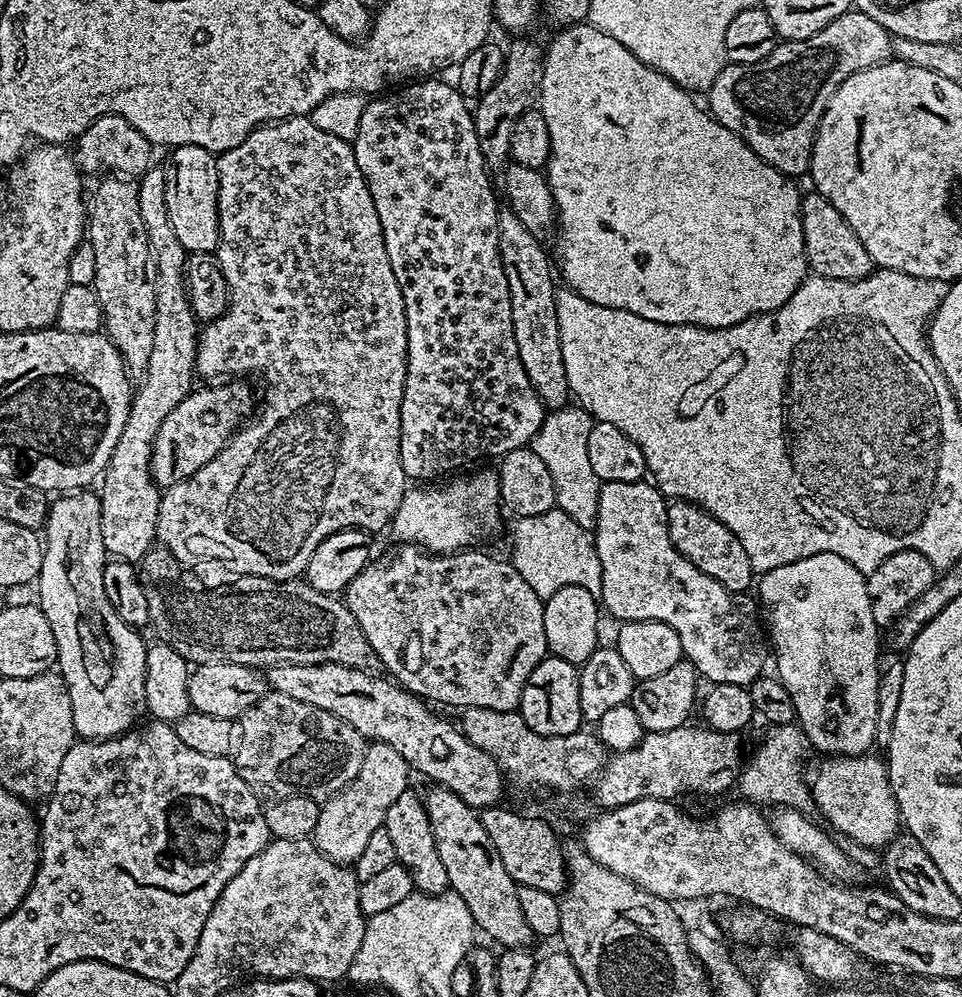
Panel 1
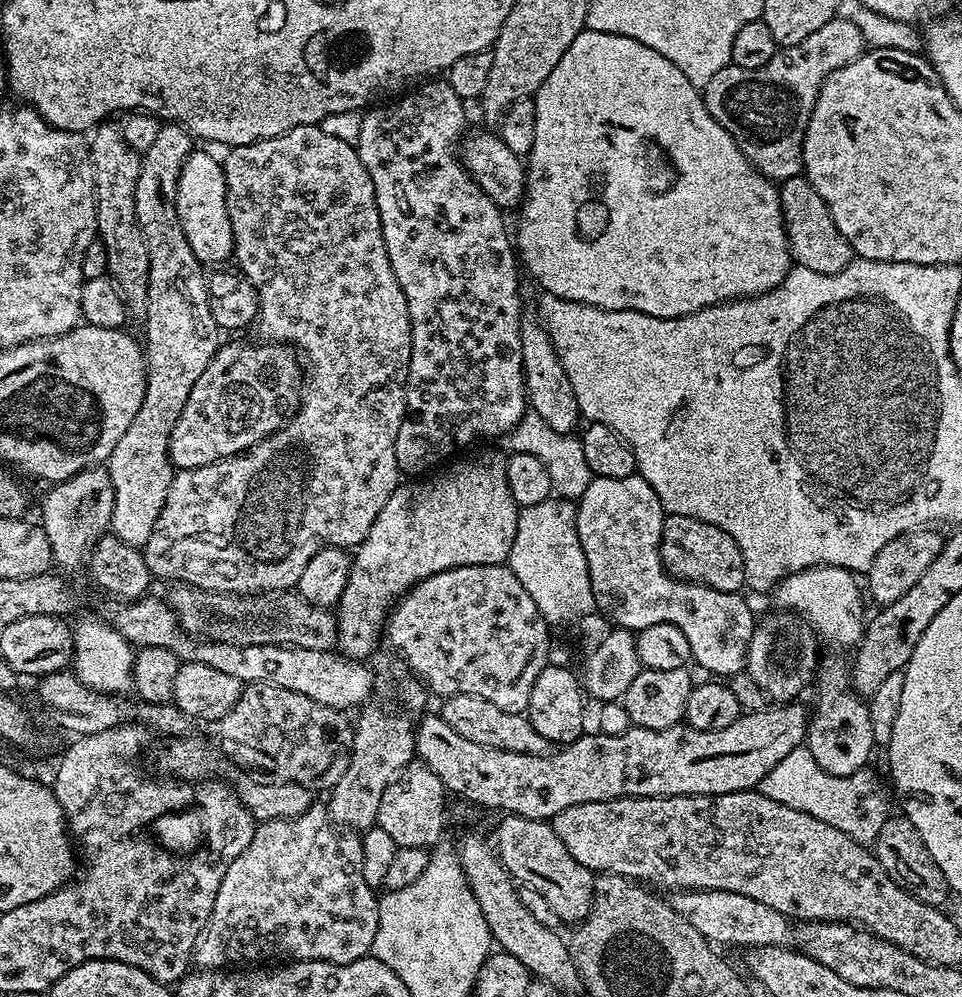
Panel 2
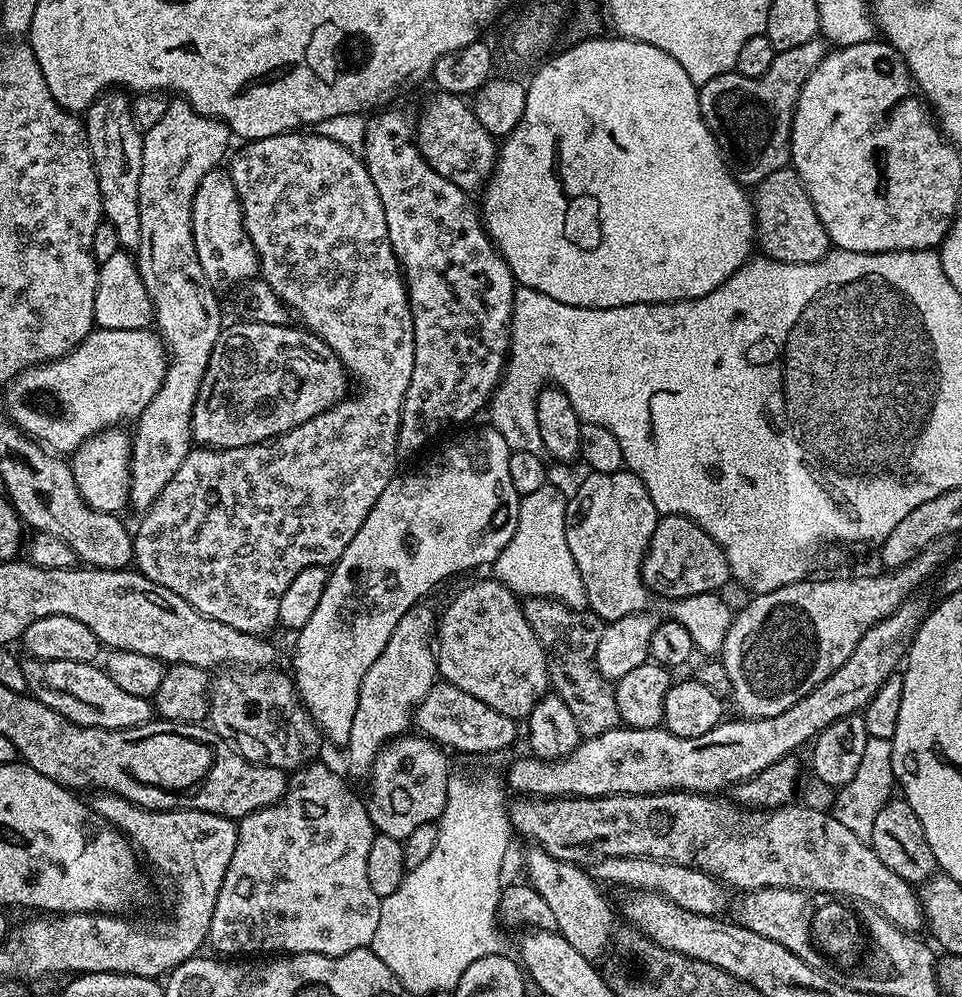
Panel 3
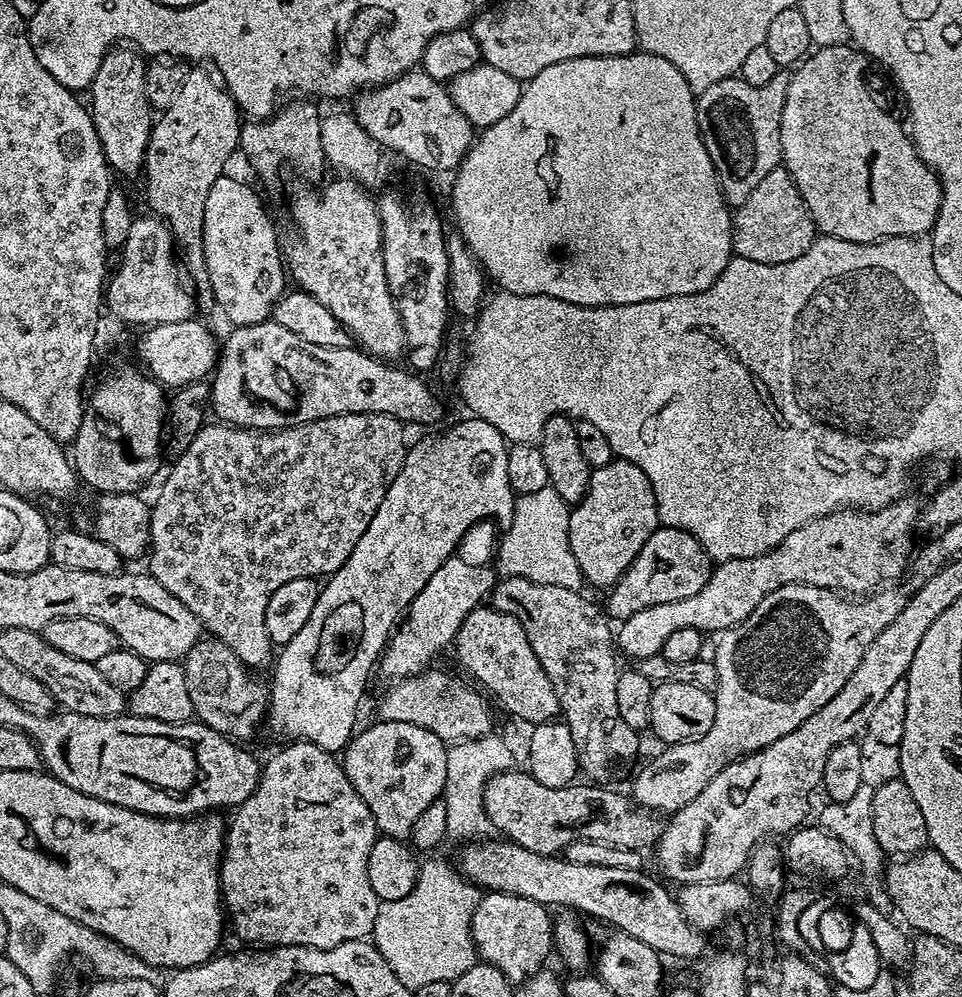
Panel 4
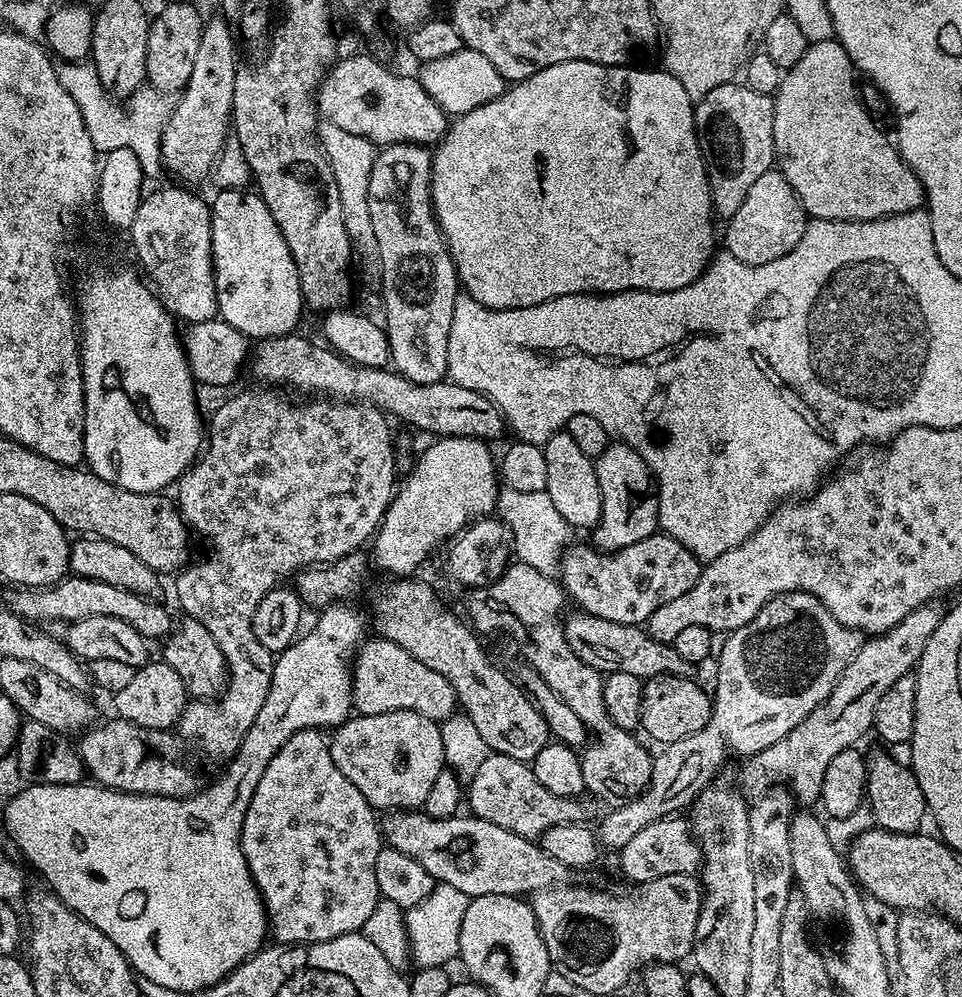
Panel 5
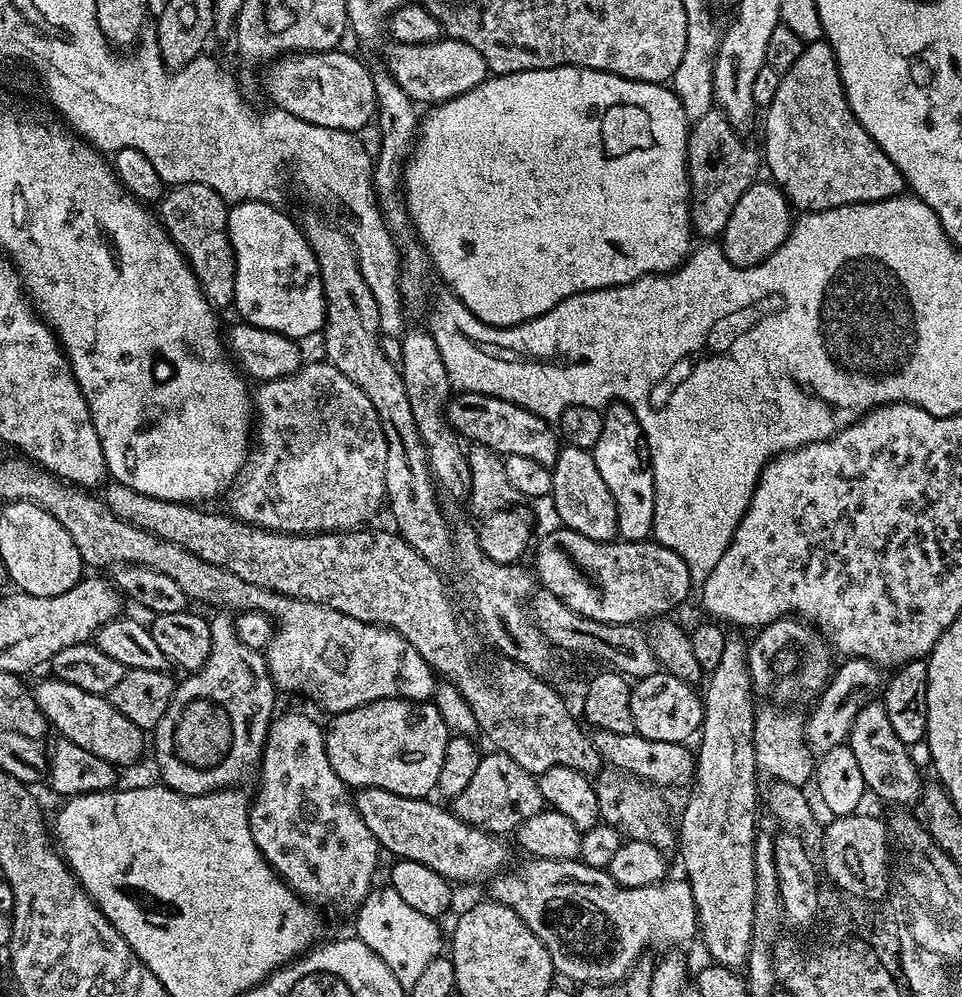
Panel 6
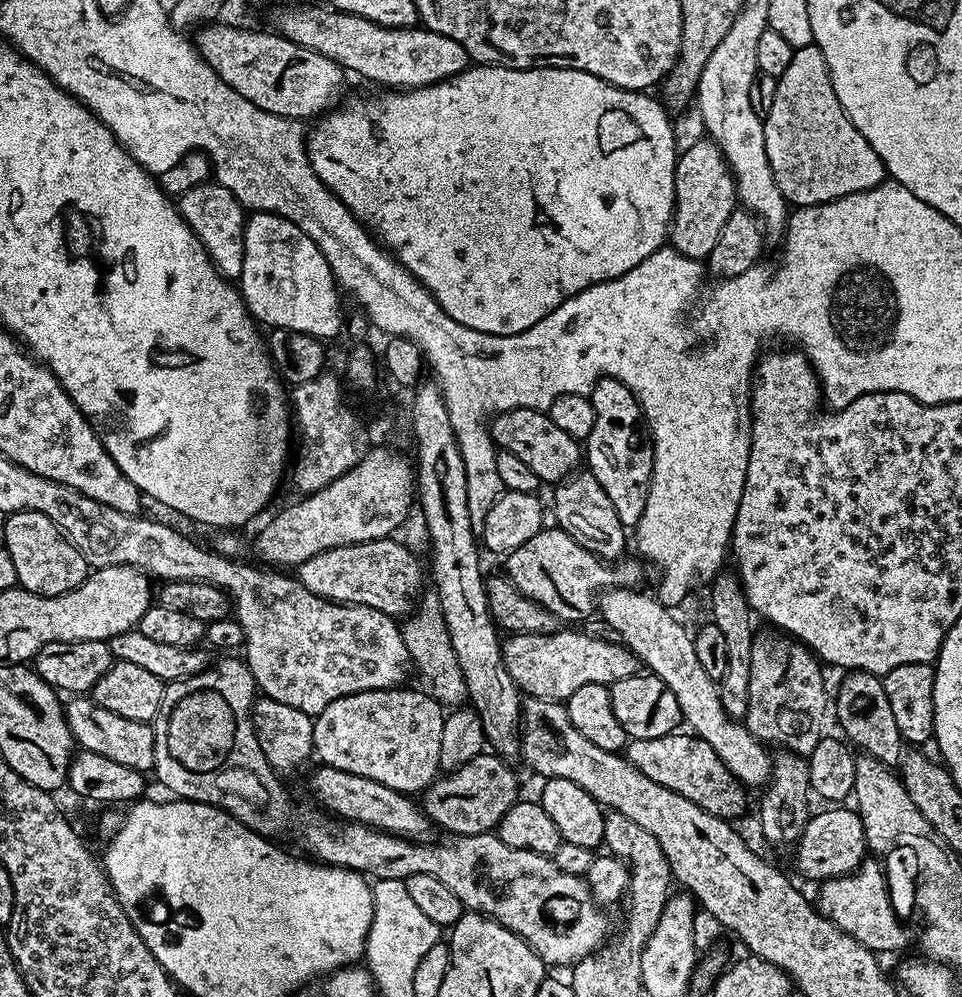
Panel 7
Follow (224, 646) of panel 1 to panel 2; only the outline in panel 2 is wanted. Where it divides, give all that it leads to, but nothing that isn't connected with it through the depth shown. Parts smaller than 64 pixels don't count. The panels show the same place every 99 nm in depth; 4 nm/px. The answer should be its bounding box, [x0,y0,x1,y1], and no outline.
[166,583,338,651]

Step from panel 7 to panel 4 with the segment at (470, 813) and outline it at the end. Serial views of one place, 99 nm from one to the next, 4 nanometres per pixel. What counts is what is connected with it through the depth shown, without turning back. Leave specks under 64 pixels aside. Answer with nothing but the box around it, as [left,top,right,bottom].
[484,770,661,856]

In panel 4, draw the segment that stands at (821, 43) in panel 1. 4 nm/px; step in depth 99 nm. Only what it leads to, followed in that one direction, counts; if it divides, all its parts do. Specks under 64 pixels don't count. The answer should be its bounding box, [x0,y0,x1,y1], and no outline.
[696,70,789,205]

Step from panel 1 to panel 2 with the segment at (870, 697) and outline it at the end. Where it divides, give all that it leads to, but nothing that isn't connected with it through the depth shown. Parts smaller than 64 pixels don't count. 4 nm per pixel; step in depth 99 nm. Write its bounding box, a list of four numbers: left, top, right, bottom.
[774,564,874,776]

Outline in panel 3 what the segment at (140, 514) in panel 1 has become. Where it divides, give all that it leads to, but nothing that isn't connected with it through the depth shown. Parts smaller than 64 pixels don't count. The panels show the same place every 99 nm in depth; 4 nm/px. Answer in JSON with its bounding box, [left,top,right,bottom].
[128,98,234,514]

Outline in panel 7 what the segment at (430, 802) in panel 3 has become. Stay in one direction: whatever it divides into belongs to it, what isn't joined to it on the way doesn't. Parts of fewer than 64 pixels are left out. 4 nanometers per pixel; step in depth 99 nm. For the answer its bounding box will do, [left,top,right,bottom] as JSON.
[312,687,445,794]

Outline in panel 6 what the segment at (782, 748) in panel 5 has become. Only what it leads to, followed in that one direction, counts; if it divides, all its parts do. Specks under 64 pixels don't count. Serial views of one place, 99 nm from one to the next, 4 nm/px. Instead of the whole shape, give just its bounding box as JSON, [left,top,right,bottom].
[804,658,882,754]

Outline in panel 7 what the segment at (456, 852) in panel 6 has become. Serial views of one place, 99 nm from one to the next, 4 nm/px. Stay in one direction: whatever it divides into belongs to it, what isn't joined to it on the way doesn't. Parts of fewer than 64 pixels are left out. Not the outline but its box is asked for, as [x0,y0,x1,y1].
[312,766,430,838]

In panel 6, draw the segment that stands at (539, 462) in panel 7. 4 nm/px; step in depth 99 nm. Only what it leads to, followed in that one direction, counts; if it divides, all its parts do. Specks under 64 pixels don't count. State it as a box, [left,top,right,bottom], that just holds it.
[446,392,562,468]

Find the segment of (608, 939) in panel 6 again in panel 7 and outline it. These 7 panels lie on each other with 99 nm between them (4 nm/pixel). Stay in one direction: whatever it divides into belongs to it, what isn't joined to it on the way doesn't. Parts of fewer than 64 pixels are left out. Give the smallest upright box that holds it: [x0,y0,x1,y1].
[296,812,610,966]

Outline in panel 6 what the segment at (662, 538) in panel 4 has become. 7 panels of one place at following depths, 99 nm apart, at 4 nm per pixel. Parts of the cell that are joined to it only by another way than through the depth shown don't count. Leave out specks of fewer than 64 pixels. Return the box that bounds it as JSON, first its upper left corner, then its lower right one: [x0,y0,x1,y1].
[534,526,694,625]

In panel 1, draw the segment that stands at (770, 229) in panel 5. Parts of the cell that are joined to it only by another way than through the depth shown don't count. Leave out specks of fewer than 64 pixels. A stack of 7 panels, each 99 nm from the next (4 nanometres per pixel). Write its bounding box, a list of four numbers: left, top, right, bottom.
[800,191,874,280]

